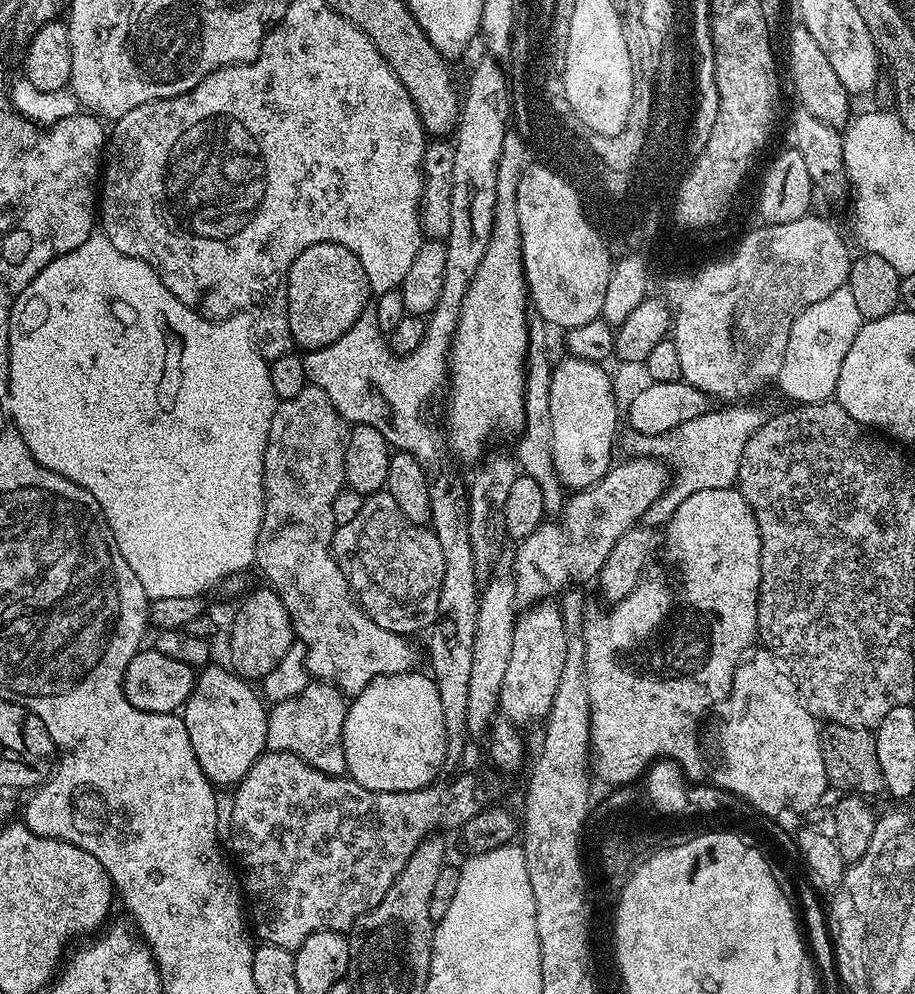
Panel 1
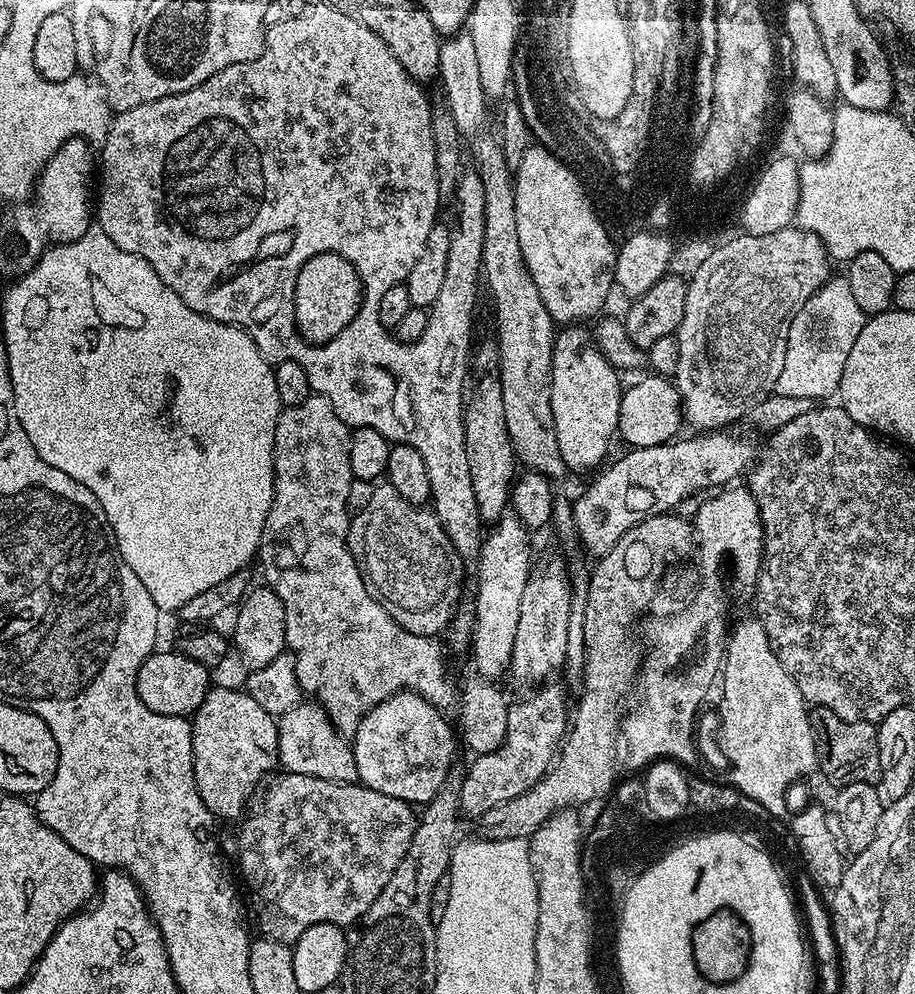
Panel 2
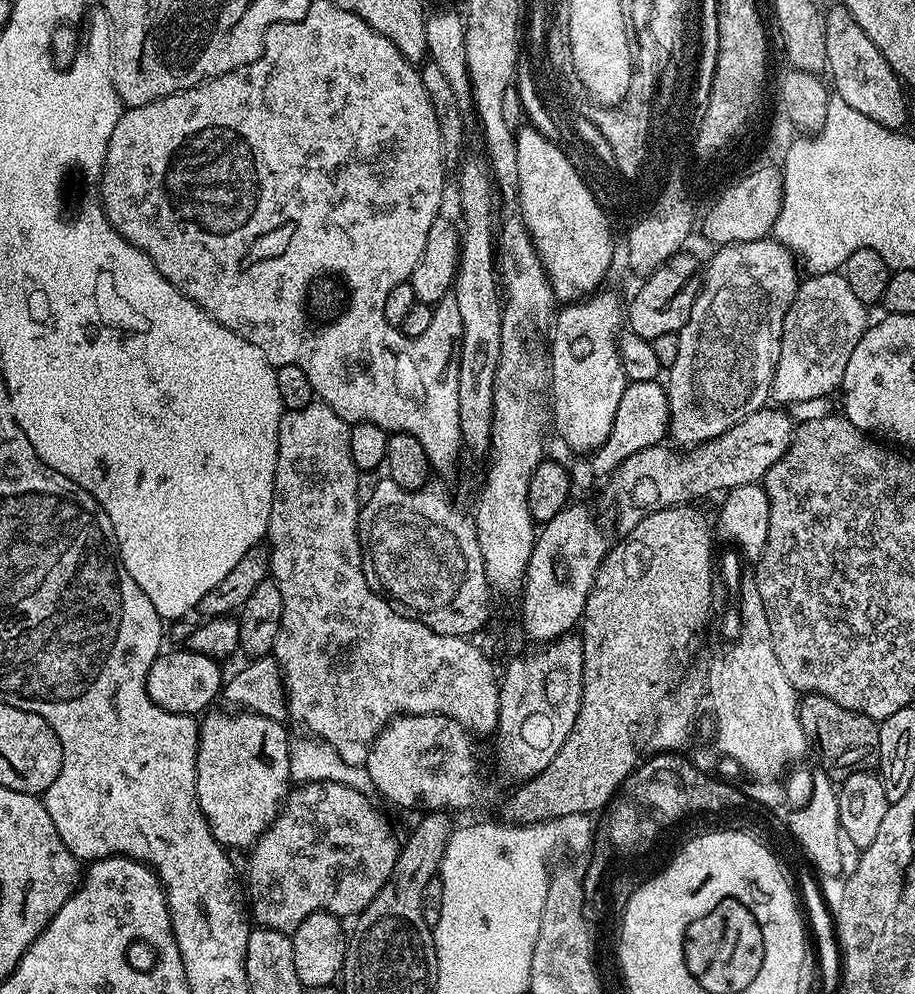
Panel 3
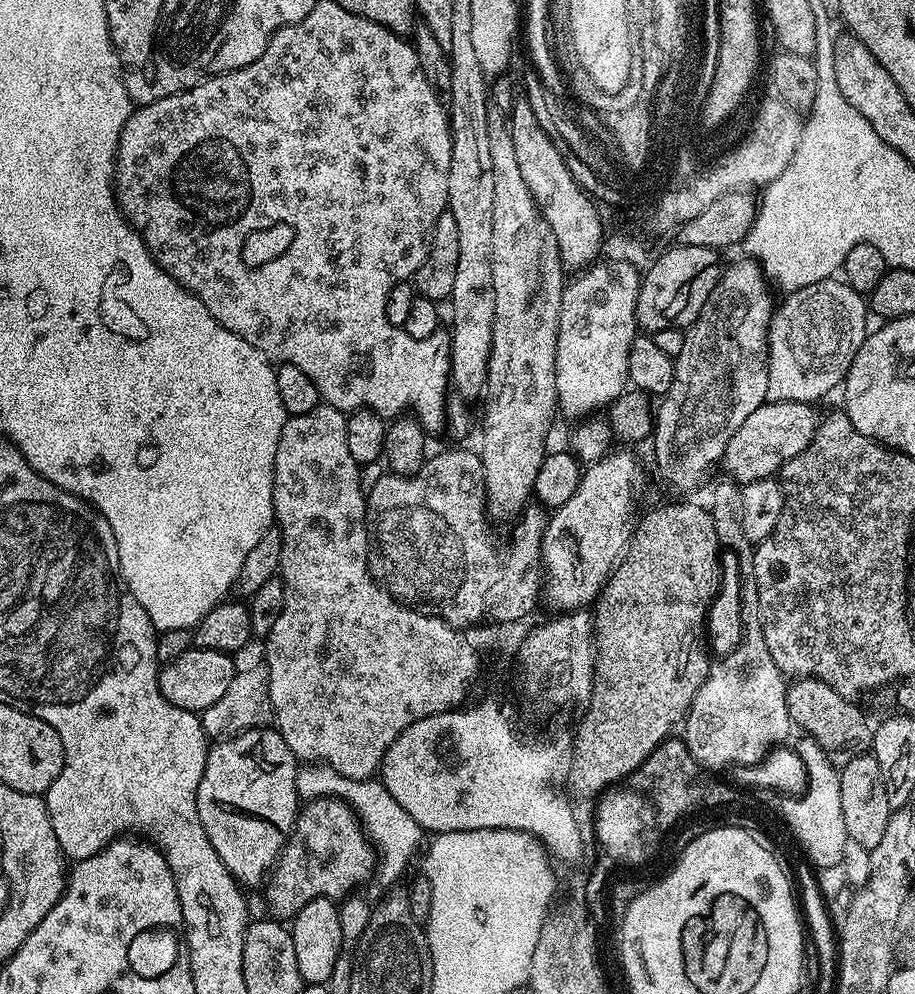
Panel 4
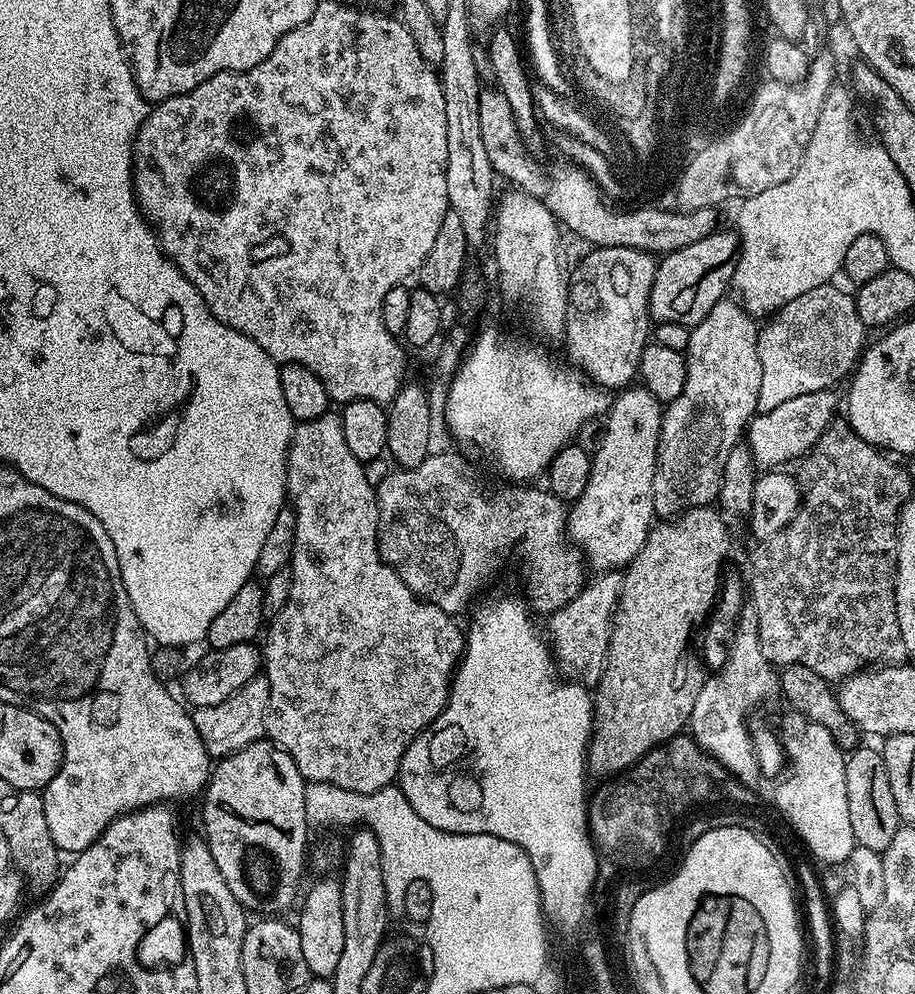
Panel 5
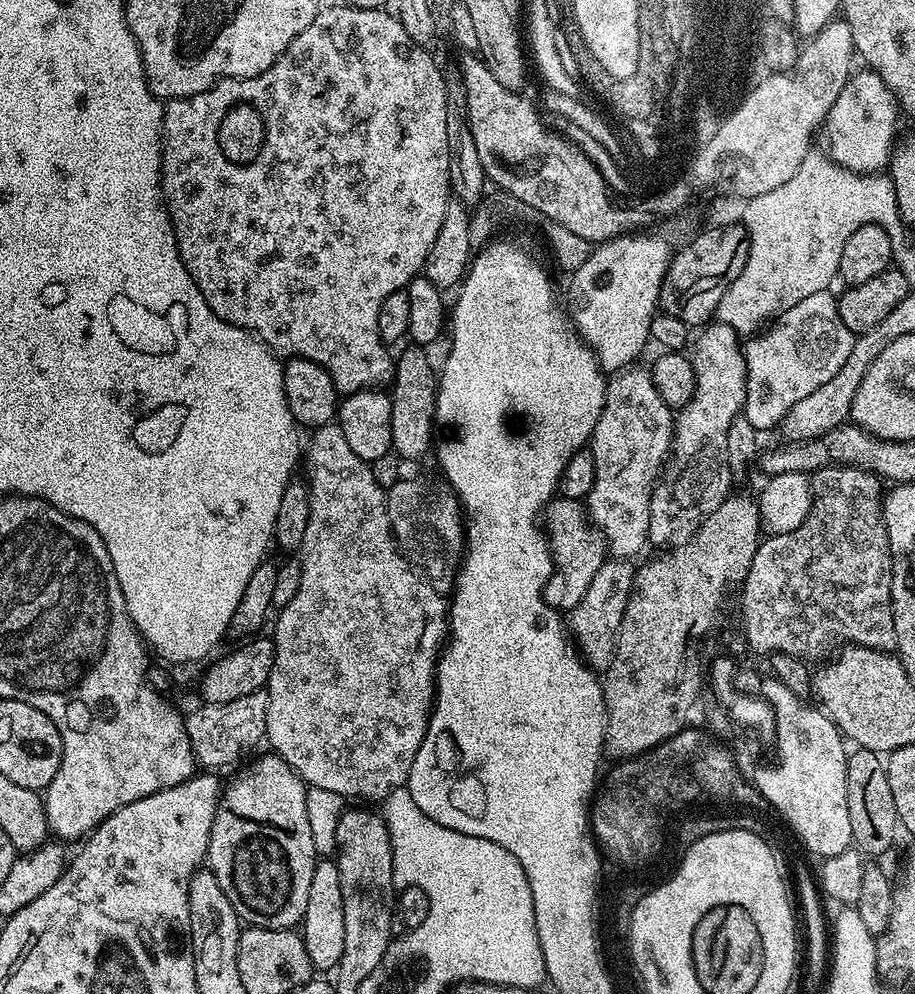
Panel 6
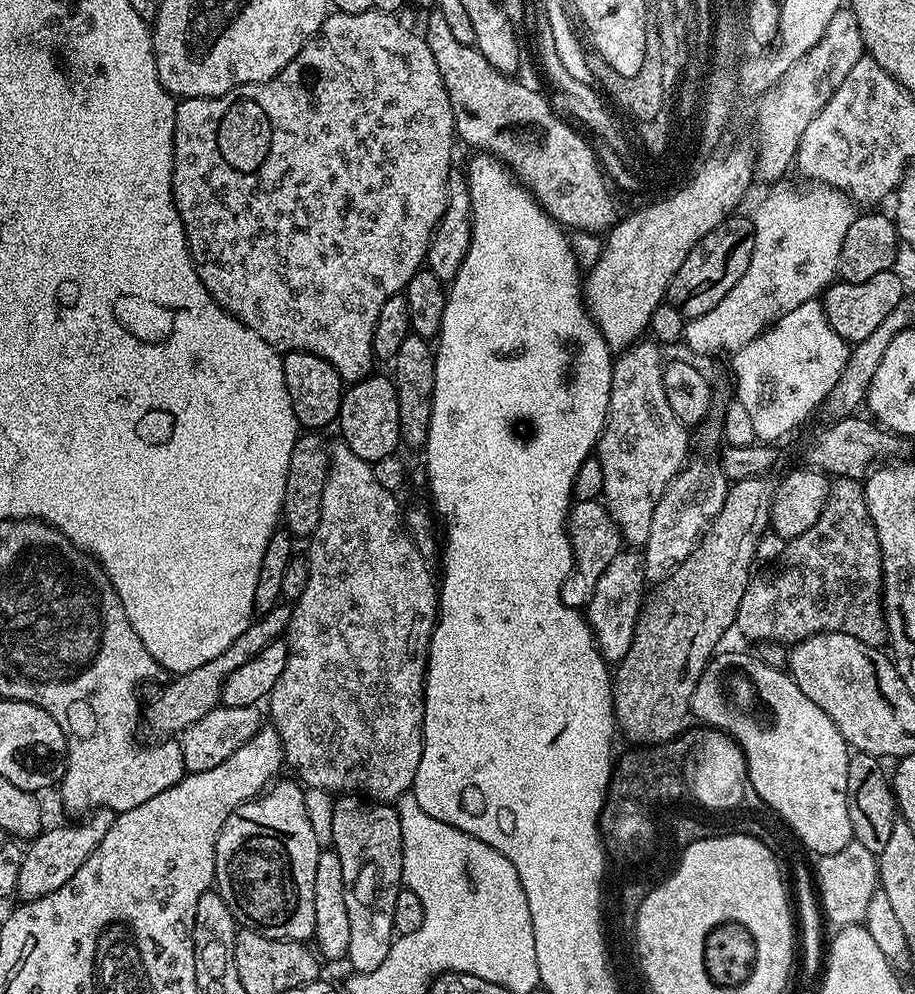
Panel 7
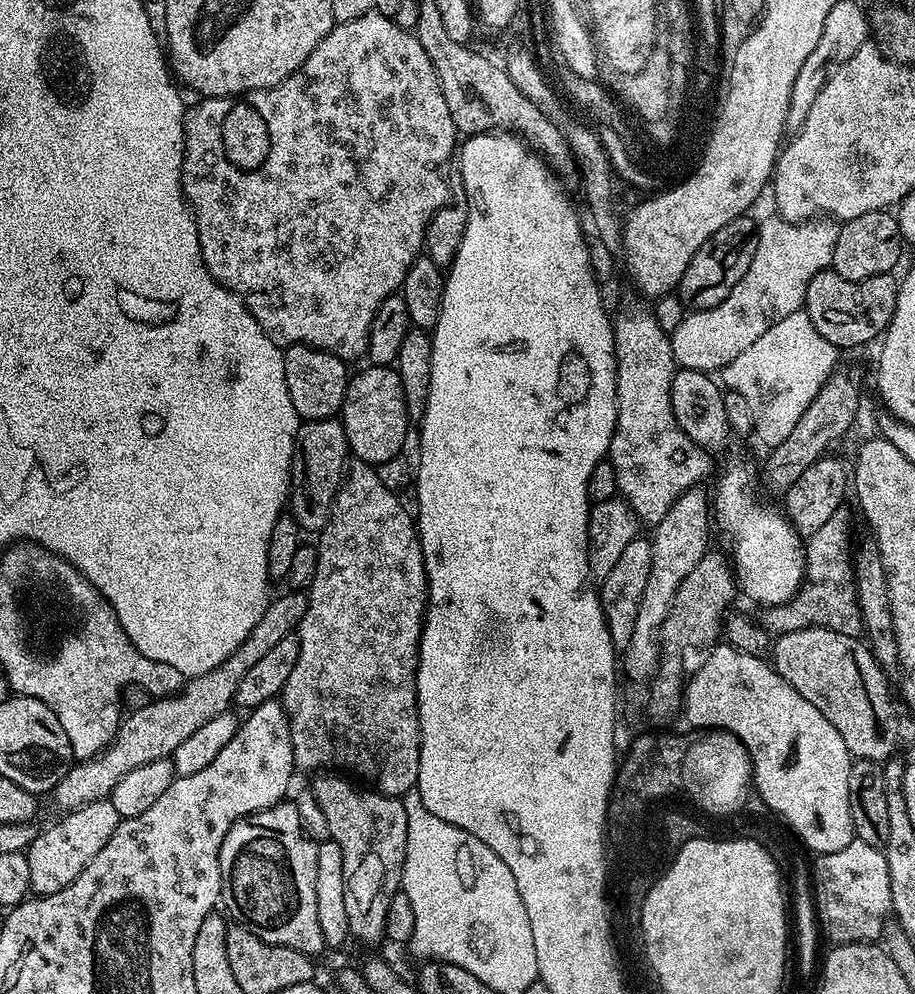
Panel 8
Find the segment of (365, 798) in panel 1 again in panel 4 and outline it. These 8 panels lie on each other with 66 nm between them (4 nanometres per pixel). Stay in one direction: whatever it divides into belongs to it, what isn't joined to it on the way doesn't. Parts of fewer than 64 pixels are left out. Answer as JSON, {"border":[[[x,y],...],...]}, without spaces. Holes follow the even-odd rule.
{"border":[[[309,800],[296,813],[296,825],[271,873],[268,908],[272,912],[269,913],[276,918],[291,918],[306,902],[314,902],[314,898],[343,901],[377,872],[376,849],[355,812],[342,800]]]}

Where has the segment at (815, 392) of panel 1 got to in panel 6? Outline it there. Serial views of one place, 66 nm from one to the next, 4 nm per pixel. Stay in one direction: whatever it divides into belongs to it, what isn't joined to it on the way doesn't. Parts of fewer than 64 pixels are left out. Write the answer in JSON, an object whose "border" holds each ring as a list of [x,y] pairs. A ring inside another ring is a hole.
{"border":[[[825,290],[810,294],[810,298],[802,298],[798,306],[790,306],[790,310],[776,317],[759,334],[753,335],[749,344],[747,341],[743,345],[748,381],[742,415],[757,430],[772,428],[775,424],[777,427],[790,406],[814,394],[818,386],[830,382],[830,378],[846,366],[846,358],[856,336],[840,317],[837,297],[830,293]]]}

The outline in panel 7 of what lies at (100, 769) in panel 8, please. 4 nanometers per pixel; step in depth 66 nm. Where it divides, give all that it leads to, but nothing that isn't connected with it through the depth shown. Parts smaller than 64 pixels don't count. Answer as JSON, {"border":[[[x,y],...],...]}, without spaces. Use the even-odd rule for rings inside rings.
{"border":[[[284,602],[277,604],[269,612],[259,613],[248,628],[242,630],[242,634],[238,634],[238,638],[234,638],[234,642],[230,642],[230,646],[226,646],[222,654],[218,654],[218,658],[210,658],[210,662],[206,662],[206,666],[198,666],[198,670],[179,673],[173,679],[176,680],[173,684],[165,683],[163,685],[165,688],[149,704],[147,701],[142,712],[143,723],[145,725],[148,723],[149,730],[156,735],[153,737],[175,737],[183,732],[186,726],[198,722],[202,714],[210,714],[210,710],[217,708],[220,704],[220,691],[224,685],[224,679],[234,674],[234,670],[238,670],[242,662],[254,658],[254,654],[270,646],[273,640],[281,639],[287,633],[291,617],[292,609]]]}

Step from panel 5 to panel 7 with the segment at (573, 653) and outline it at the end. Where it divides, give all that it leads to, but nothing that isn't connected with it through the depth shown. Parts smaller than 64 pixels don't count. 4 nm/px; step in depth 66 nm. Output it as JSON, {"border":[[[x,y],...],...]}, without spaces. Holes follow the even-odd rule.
{"border":[[[621,550],[606,566],[605,573],[598,580],[591,602],[586,606],[588,623],[592,626],[596,644],[600,653],[610,664],[620,663],[629,652],[630,643],[633,642],[637,618],[644,605],[644,586],[648,581],[644,570],[644,557],[636,550]]]}

